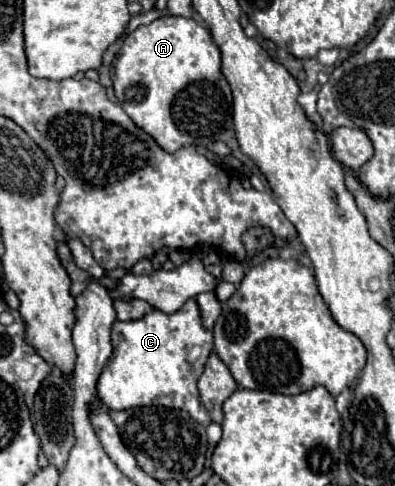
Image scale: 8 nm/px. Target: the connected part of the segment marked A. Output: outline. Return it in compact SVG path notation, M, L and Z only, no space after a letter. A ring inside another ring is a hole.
M158 17L150 25L140 25L130 33L116 57L114 93L128 117L168 153L184 145L206 147L232 125L232 93L220 71L220 49L214 45L210 31L194 19Z

